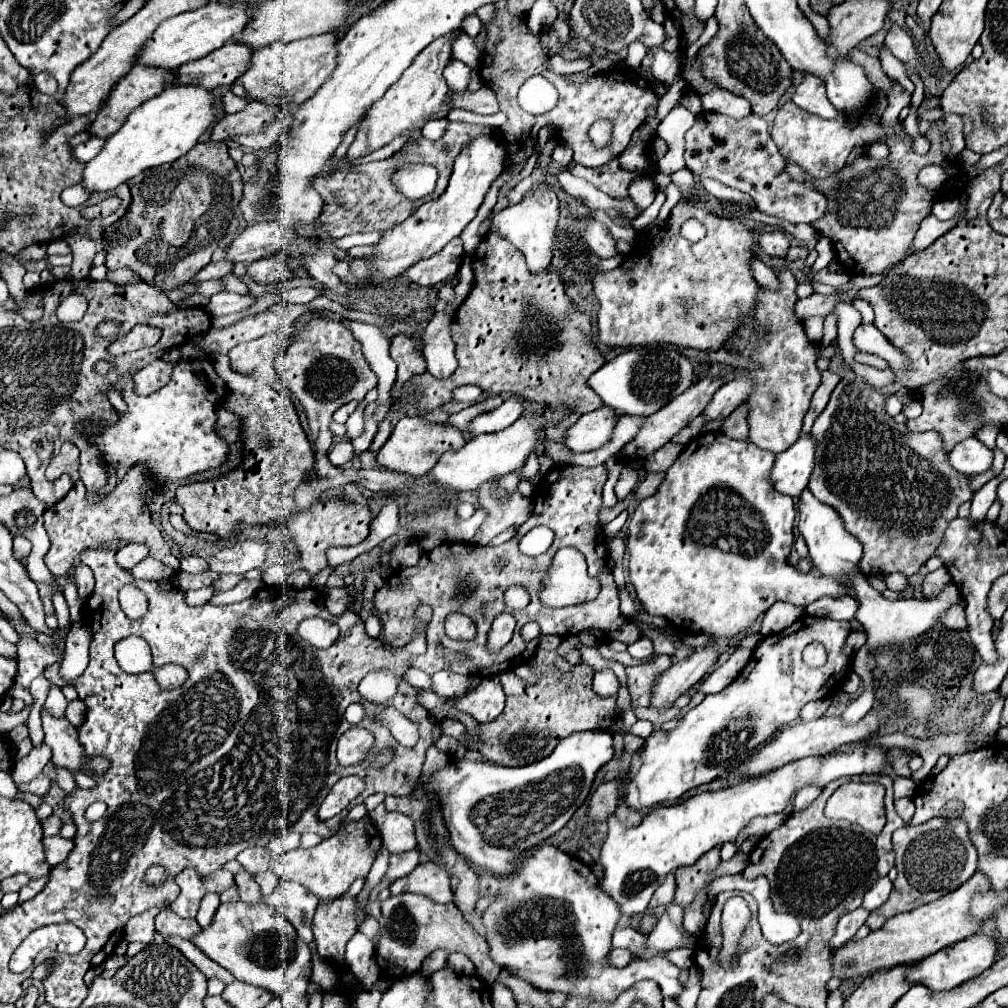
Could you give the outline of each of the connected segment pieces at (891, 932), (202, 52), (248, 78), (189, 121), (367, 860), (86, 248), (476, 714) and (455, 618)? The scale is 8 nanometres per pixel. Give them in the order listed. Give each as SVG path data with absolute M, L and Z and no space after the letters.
M977 871L975 877L971 877L957 891L953 891L937 901L931 901L927 905L921 905L913 911L891 917L881 929L871 931L865 939L847 941L845 945L841 945L839 949L833 951L833 977L837 977L837 979L851 979L857 975L867 977L879 969L889 969L895 965L911 965L911 963L921 961L921 957L929 957L929 955L937 953L939 949L949 947L957 941L977 933L983 923L975 921L969 915L971 897L975 891L985 893L989 887L991 885L989 885L987 877Z
M213 3L213 5L199 7L195 11L185 11L171 19L165 19L155 29L153 37L145 41L141 53L135 57L135 65L157 67L157 69L177 69L183 63L201 59L211 51L223 47L237 33L241 33L243 27L249 23L251 9L253 9L251 5L243 5L243 3L235 3L229 7L225 7L223 3Z
M333 33L307 37L291 43L273 43L269 47L257 49L251 55L249 69L237 79L245 87L251 101L261 101L265 105L289 105L303 103L331 77L337 65L337 37Z
M177 85L165 89L157 97L137 107L127 117L123 127L115 135L105 139L105 145L99 151L99 155L85 165L81 181L77 185L63 189L61 201L67 207L85 205L93 193L113 191L121 183L129 183L129 179L137 177L145 169L177 161L181 155L193 149L199 137L207 131L207 127L213 125L215 121L213 111L215 111L213 97L211 91L207 89L193 87L193 85Z
M363 817L363 819L359 819L359 823L353 823L353 821L345 823L337 835L323 839L313 849L285 851L283 855L279 855L273 861L271 869L275 871L275 875L279 879L299 881L319 899L337 899L349 889L349 885L355 879L367 877L379 845L381 845L379 831L373 827L373 821L369 817Z
M79 233L67 235L65 241L71 247L71 255L73 255L69 277L75 281L81 281L91 269L91 259L97 253L97 245L95 245L95 241L91 241L89 237L79 235Z
M485 677L475 691L469 691L463 697L455 699L455 707L471 714L478 723L496 719L505 707L505 693L499 677Z
M451 613L445 621L445 633L451 639L473 639L475 637L475 625L469 617L461 613Z

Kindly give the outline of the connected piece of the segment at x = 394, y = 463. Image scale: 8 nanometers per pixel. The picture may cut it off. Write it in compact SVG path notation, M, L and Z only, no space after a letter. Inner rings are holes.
M403 417L395 425L389 441L377 453L377 461L385 469L405 471L405 473L419 473L419 465L423 465L423 473L427 473L445 451L455 451L455 449L461 449L463 445L465 445L465 437L453 425L433 423L425 417ZM409 441L423 441L423 443L411 443L409 445Z

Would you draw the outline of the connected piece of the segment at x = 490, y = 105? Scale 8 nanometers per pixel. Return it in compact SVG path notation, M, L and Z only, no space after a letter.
M485 85L477 91L465 89L461 93L451 89L445 109L441 109L441 113L437 113L437 117L431 117L431 119L445 119L451 109L465 109L465 111L473 111L473 113L481 113L481 115L493 115L499 111L499 101L497 101L495 93Z

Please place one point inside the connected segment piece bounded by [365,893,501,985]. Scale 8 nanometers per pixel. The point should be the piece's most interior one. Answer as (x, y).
(412, 927)

